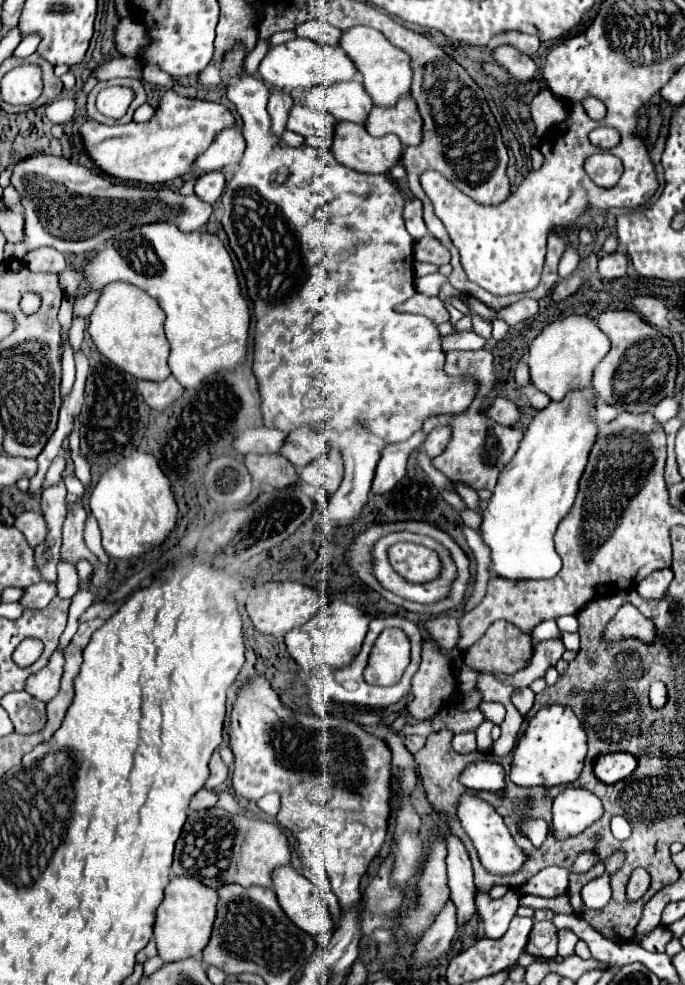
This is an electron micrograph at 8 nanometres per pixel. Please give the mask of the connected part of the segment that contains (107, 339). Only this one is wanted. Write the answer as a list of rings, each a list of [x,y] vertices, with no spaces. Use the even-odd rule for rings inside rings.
[[[113,281],[103,289],[103,295],[89,317],[89,333],[99,349],[115,367],[131,373],[143,381],[163,381],[171,375],[167,365],[169,345],[163,333],[163,311],[157,301],[143,289],[127,285],[125,281]]]

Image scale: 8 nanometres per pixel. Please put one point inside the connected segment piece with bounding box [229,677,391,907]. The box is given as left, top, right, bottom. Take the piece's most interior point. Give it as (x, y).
(276, 749)

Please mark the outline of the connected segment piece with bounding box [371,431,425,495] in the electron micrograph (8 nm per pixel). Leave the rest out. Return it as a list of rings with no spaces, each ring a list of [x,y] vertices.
[[[415,431],[407,441],[403,443],[395,443],[383,449],[383,455],[379,459],[377,471],[375,471],[375,479],[373,479],[373,487],[371,493],[373,495],[383,495],[395,489],[395,485],[403,479],[405,475],[405,465],[409,455],[419,449],[425,441],[425,433],[423,431]]]

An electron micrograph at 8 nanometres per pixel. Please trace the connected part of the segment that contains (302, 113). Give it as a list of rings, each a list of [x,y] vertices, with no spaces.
[[[295,105],[291,109],[289,121],[287,121],[287,129],[293,133],[299,133],[303,137],[317,135],[317,137],[325,137],[325,139],[333,137],[335,125],[337,125],[337,121],[329,113],[321,111],[321,115],[319,115],[303,105]]]

